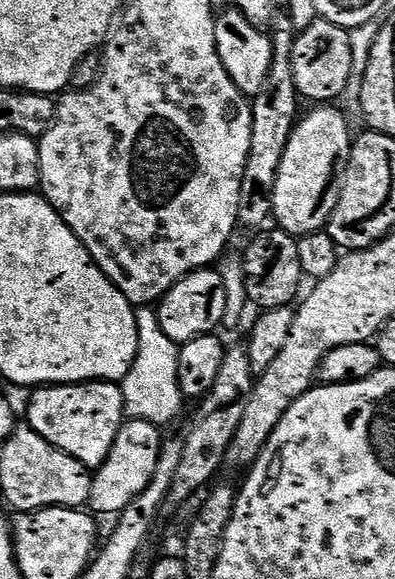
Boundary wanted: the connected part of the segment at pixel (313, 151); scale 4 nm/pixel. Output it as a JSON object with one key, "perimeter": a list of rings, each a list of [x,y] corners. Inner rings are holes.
{"perimeter":[[[334,107],[311,109],[314,110],[307,117],[305,114],[290,133],[283,158],[280,159],[273,195],[273,220],[278,220],[275,221],[277,228],[295,239],[319,232],[330,218],[338,198],[336,174],[352,144],[350,129]]]}

